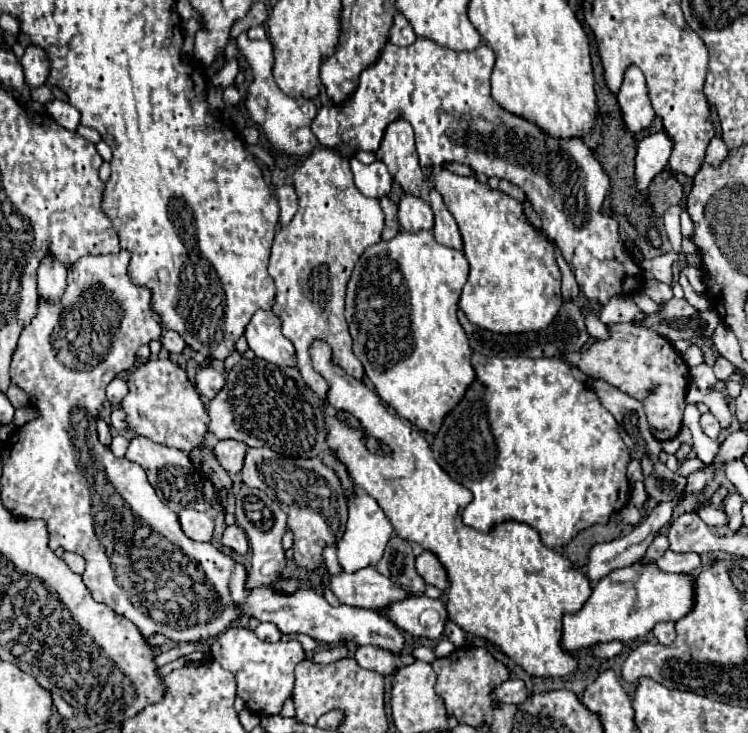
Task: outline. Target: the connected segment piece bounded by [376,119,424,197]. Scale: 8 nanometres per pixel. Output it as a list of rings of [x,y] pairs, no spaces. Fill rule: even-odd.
[[[398,119],[388,125],[382,145],[376,151],[376,159],[380,159],[388,167],[392,179],[402,187],[404,193],[420,197],[424,173],[418,165],[414,131],[408,121]]]

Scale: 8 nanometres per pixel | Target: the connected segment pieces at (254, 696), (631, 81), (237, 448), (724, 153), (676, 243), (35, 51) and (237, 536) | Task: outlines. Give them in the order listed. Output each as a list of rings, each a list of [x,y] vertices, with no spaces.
[[[230,627],[212,641],[210,655],[224,669],[234,673],[238,683],[238,697],[244,699],[246,707],[260,717],[268,717],[280,713],[282,703],[292,695],[294,667],[304,659],[304,649],[296,639],[268,643],[260,641],[254,631],[246,627]]]
[[[630,65],[616,97],[624,113],[624,123],[632,133],[640,133],[654,121],[656,113],[650,103],[648,85],[646,85],[644,73],[638,67]]]
[[[218,441],[216,447],[214,447],[214,453],[216,453],[216,459],[220,461],[220,465],[230,475],[236,475],[236,473],[242,471],[246,449],[248,447],[240,441]]]
[[[714,137],[714,139],[710,141],[710,145],[708,145],[708,151],[706,151],[706,159],[704,159],[704,161],[706,161],[708,165],[712,165],[712,167],[720,167],[720,163],[728,159],[728,155],[730,155],[730,151],[728,151],[728,147],[724,145],[724,141],[718,139],[718,137]]]
[[[674,205],[670,207],[666,213],[664,213],[664,229],[668,233],[668,239],[672,243],[672,247],[680,253],[680,259],[678,259],[678,265],[682,267],[684,265],[684,253],[680,249],[680,243],[682,243],[682,233],[680,233],[680,211],[684,209],[684,205]]]
[[[28,45],[20,63],[24,67],[24,81],[28,87],[40,87],[46,83],[50,73],[50,61],[42,47]]]
[[[228,525],[224,529],[224,535],[222,535],[222,543],[230,549],[234,549],[236,553],[244,555],[248,551],[248,539],[246,539],[246,533],[238,527],[238,525]]]

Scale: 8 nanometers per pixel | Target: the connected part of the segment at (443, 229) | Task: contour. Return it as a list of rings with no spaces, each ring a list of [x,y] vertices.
[[[436,189],[430,191],[430,207],[434,209],[434,237],[438,243],[452,247],[452,249],[462,249],[462,237],[460,229],[452,217],[452,213],[446,209],[440,193]]]

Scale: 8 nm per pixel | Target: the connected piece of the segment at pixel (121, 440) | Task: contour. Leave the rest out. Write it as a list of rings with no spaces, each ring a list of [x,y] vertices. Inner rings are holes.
[[[116,435],[114,439],[112,439],[112,443],[110,443],[110,449],[112,449],[112,453],[116,455],[116,457],[122,457],[124,453],[126,453],[126,449],[128,449],[128,439],[126,437],[122,437],[122,435]]]

